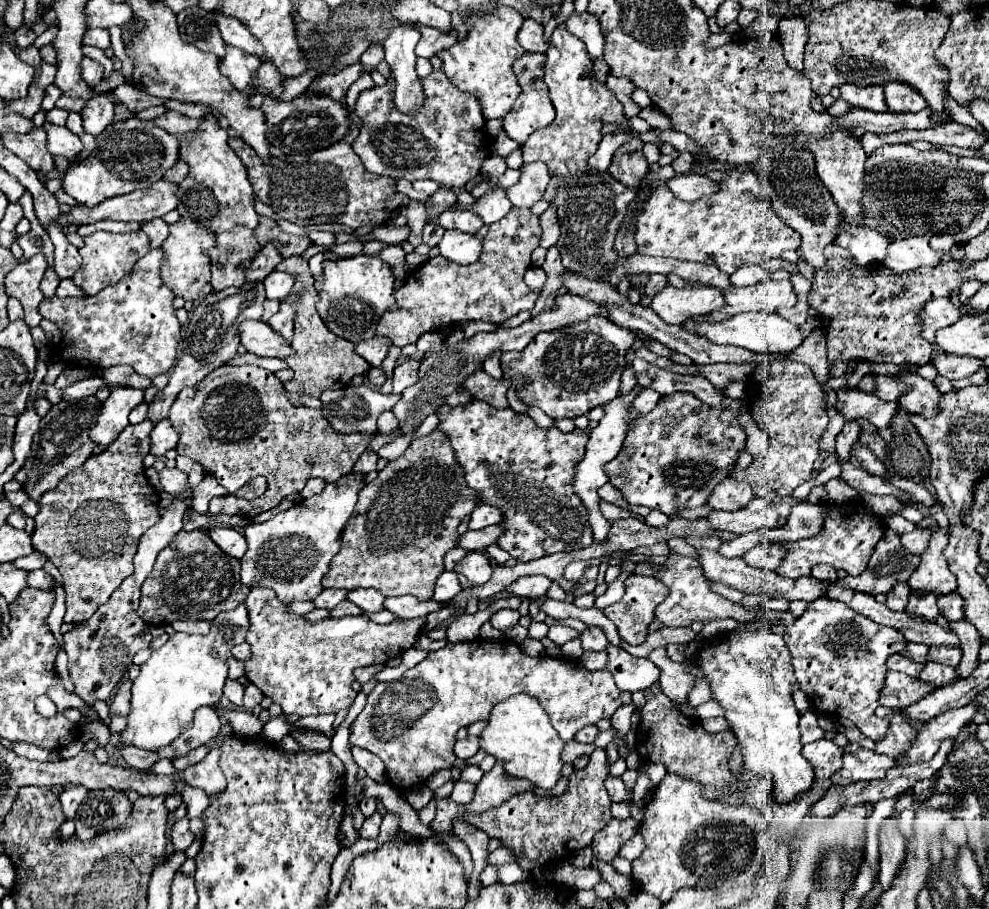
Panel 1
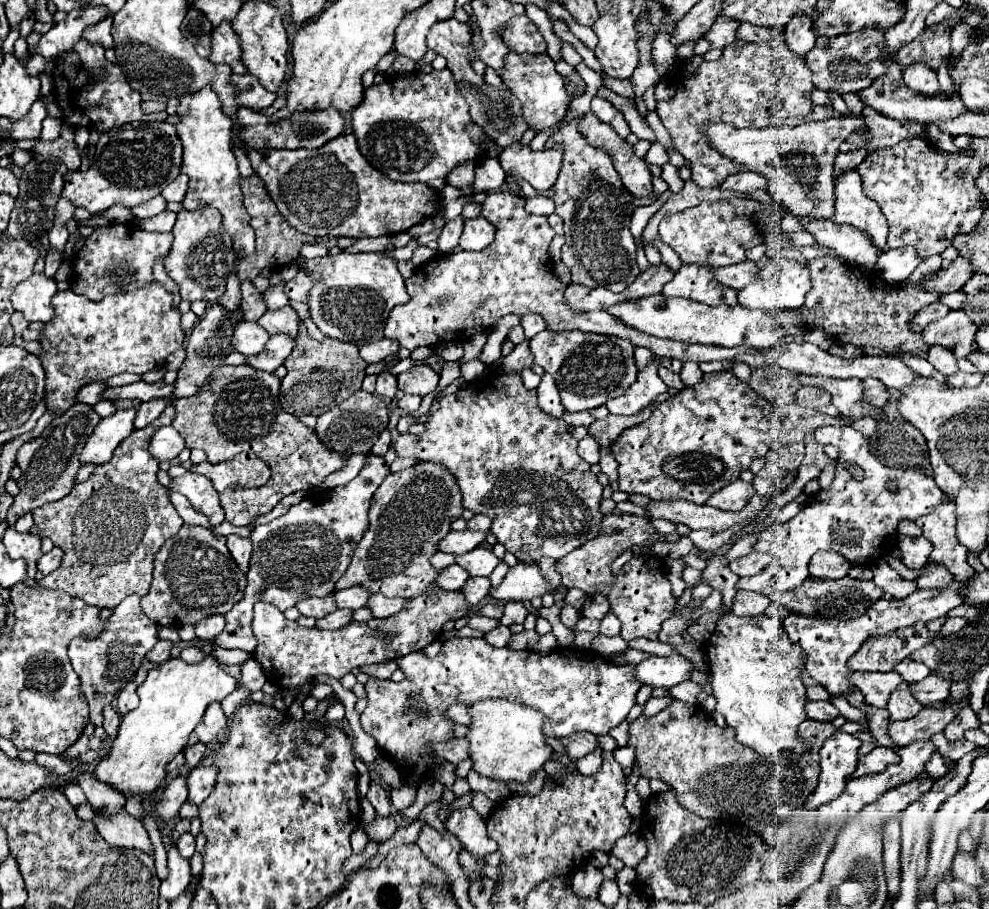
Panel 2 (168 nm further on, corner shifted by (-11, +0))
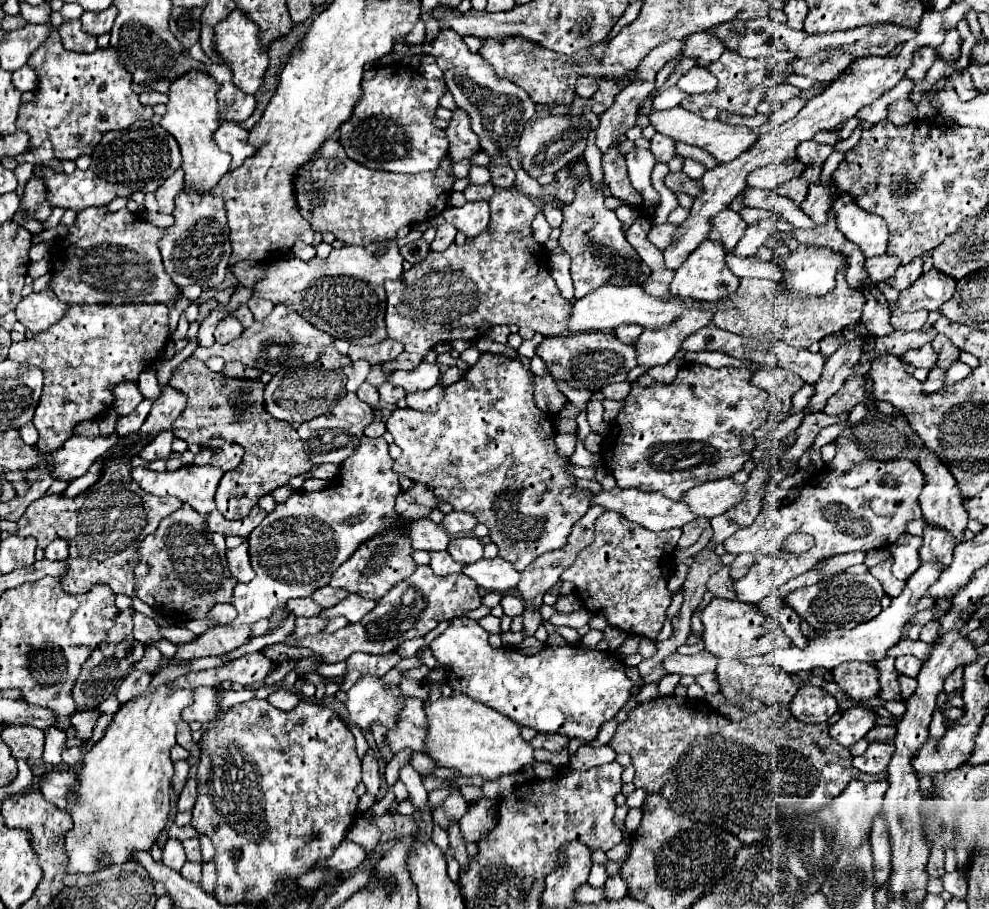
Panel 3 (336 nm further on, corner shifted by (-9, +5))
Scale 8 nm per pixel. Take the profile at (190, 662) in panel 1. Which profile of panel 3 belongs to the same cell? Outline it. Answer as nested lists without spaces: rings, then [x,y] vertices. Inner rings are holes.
[[[164,685],[154,695],[146,695],[124,705],[108,725],[102,741],[86,751],[76,785],[68,791],[68,813],[74,823],[66,833],[68,873],[90,875],[110,865],[128,863],[134,859],[136,851],[150,851],[156,843],[170,813],[170,779],[174,773],[170,749],[176,743],[176,723],[188,703],[192,703],[190,689],[170,689],[170,685]]]

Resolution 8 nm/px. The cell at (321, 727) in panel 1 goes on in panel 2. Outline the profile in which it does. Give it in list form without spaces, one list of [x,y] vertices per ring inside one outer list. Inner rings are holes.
[[[342,704],[330,706],[330,708],[326,710],[326,714],[324,714],[326,724],[334,724],[334,722],[338,722],[338,720],[342,720],[342,718],[344,718],[344,706],[342,706]]]

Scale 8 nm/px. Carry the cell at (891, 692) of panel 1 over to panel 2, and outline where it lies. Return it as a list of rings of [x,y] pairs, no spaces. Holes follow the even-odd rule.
[[[854,672],[850,676],[850,682],[854,682],[866,702],[876,708],[886,708],[890,694],[900,686],[900,674],[898,672]]]

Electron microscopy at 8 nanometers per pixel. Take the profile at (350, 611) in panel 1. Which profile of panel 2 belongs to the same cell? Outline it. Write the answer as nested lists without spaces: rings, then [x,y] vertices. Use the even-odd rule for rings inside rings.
[[[340,608],[324,618],[318,620],[318,628],[326,628],[326,630],[334,630],[334,628],[340,628],[340,626],[346,626],[348,622],[352,622],[352,610],[346,610],[346,608]]]

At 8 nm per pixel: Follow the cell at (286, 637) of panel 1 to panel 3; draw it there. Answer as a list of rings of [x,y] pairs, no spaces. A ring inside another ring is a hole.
[[[418,565],[410,577],[394,585],[382,599],[378,599],[376,607],[358,623],[350,623],[336,633],[316,633],[312,637],[304,637],[302,641],[296,641],[292,635],[286,637],[286,645],[294,647],[308,647],[324,657],[326,663],[338,663],[346,661],[354,651],[372,653],[372,655],[384,655],[390,651],[396,651],[398,645],[406,639],[424,637],[440,621],[450,621],[454,617],[462,617],[472,609],[480,607],[480,595],[478,585],[470,581],[464,573],[452,573],[446,577],[438,577],[432,573],[430,565]]]

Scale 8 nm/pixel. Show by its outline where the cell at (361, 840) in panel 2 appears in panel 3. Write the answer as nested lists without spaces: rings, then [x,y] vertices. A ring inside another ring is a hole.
[[[342,841],[340,849],[336,849],[336,853],[328,859],[322,859],[320,863],[316,863],[314,869],[338,869],[340,875],[348,875],[352,871],[356,871],[366,859],[366,851],[350,841]]]

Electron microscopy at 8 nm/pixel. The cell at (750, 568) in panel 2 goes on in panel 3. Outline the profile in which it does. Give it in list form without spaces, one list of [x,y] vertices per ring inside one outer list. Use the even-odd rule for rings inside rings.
[[[742,553],[742,555],[736,555],[734,563],[730,565],[730,579],[740,579],[748,573],[748,569],[752,567],[754,563],[754,557],[750,553]]]

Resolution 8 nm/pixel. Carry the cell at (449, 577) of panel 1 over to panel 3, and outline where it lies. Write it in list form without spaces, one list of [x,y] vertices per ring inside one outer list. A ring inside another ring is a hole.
[[[430,551],[430,567],[436,575],[450,575],[450,573],[460,573],[462,565],[452,559],[448,551]]]

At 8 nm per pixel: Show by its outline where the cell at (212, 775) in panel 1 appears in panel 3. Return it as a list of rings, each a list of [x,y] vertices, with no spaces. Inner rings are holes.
[[[188,779],[178,799],[178,811],[190,811],[194,807],[194,801],[196,801],[196,781]]]

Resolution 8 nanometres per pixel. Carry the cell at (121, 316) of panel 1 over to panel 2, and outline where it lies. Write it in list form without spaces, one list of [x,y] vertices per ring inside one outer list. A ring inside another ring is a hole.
[[[152,280],[128,294],[116,294],[116,296],[110,294],[100,302],[92,302],[88,298],[74,294],[72,290],[64,290],[52,298],[52,306],[54,306],[54,318],[42,330],[40,342],[44,346],[44,354],[40,356],[40,362],[46,370],[46,392],[48,392],[46,404],[48,408],[54,408],[56,414],[62,414],[76,402],[74,400],[76,392],[86,382],[104,380],[120,372],[144,374],[152,368],[164,366],[166,358],[184,346],[186,332],[180,326],[182,314],[174,306],[174,294],[166,290],[158,280]]]

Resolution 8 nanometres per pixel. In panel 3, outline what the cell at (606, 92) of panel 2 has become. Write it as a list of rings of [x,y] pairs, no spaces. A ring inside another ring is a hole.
[[[580,76],[576,79],[576,95],[580,97],[592,97],[592,93],[596,93],[596,79],[589,76]]]

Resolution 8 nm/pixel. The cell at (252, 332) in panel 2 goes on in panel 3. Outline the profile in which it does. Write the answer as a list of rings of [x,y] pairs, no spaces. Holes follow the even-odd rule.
[[[228,315],[228,317],[220,319],[218,327],[214,331],[216,343],[230,343],[230,341],[238,339],[240,335],[242,335],[242,325],[240,325],[240,321],[236,321],[234,315]]]

